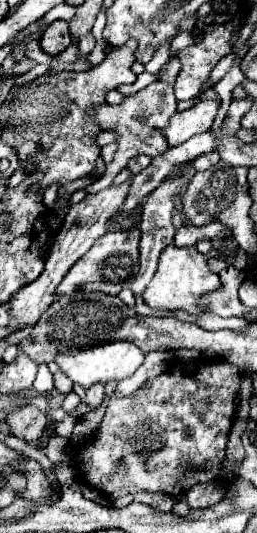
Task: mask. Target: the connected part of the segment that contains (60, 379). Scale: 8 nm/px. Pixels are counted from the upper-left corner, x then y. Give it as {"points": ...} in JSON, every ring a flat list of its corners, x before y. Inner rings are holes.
{"points":[[61,371,54,375,54,387,62,394,67,394,73,390,73,382]]}

